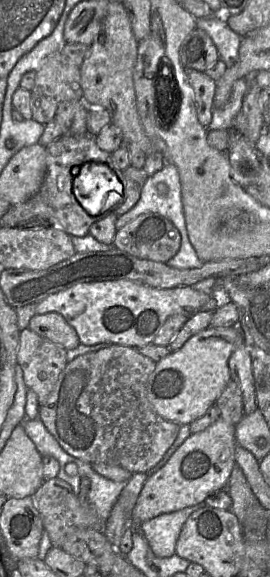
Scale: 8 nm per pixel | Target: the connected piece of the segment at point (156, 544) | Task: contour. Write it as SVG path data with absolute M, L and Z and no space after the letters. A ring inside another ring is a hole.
M204 501L178 511L161 514L138 526L155 556L167 558L176 554L176 542L185 521L193 512L203 506Z

